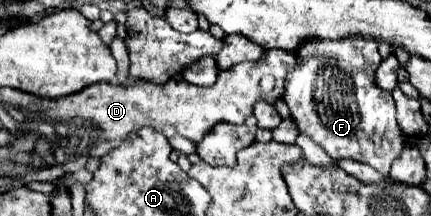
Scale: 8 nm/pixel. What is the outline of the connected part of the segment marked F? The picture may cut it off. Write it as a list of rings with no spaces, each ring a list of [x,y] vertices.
[[[346,37],[346,39],[306,39],[294,51],[298,65],[286,75],[284,81],[284,101],[290,107],[292,119],[298,125],[298,131],[310,135],[332,159],[356,159],[368,163],[378,173],[388,175],[394,157],[402,151],[404,137],[396,123],[396,105],[388,91],[380,91],[374,85],[374,71],[382,61],[378,53],[378,41],[364,37]]]

